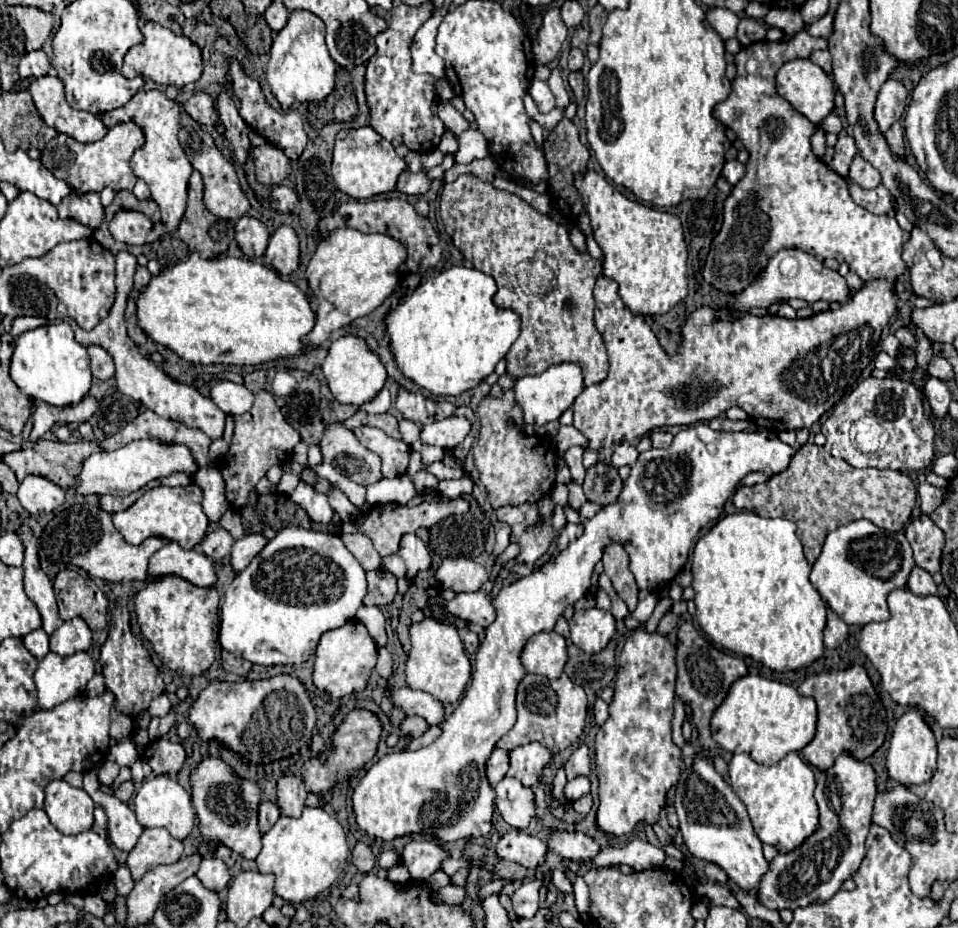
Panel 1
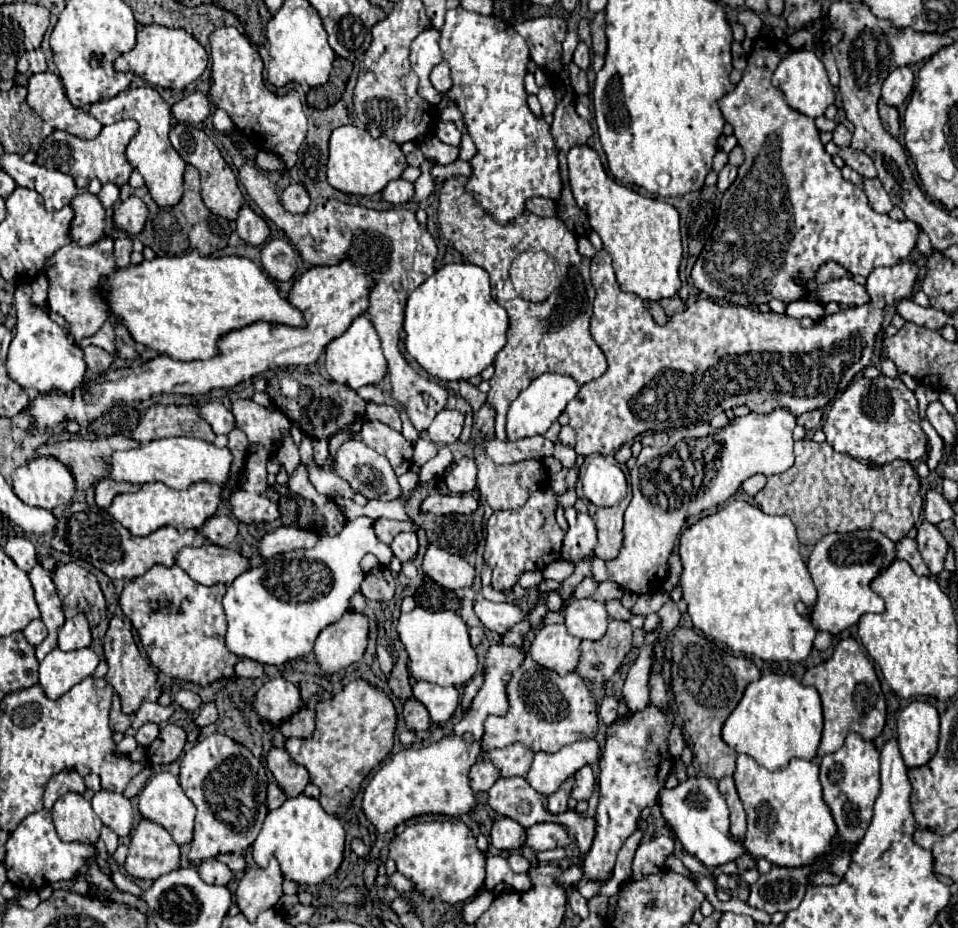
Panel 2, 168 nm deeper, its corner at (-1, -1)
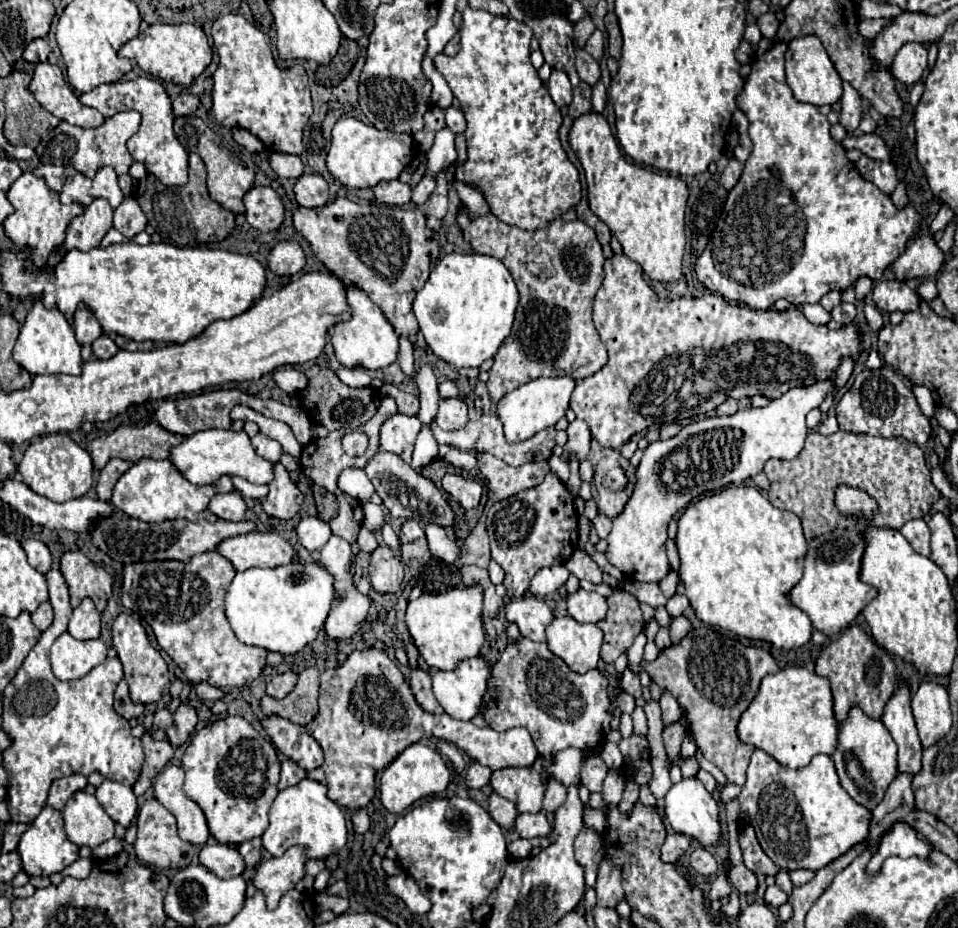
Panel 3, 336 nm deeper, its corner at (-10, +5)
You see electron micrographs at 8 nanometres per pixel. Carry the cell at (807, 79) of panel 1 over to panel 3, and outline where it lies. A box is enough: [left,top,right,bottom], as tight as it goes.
[786,36,842,108]

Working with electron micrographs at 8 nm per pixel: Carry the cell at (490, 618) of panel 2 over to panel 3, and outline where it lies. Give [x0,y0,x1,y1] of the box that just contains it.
[504,596,554,642]

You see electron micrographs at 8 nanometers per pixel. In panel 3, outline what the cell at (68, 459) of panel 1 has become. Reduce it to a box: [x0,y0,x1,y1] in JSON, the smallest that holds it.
[86,422,182,470]

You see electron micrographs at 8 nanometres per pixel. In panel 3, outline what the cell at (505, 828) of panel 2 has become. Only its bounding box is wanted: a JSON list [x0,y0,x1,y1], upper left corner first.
[488,794,518,832]

